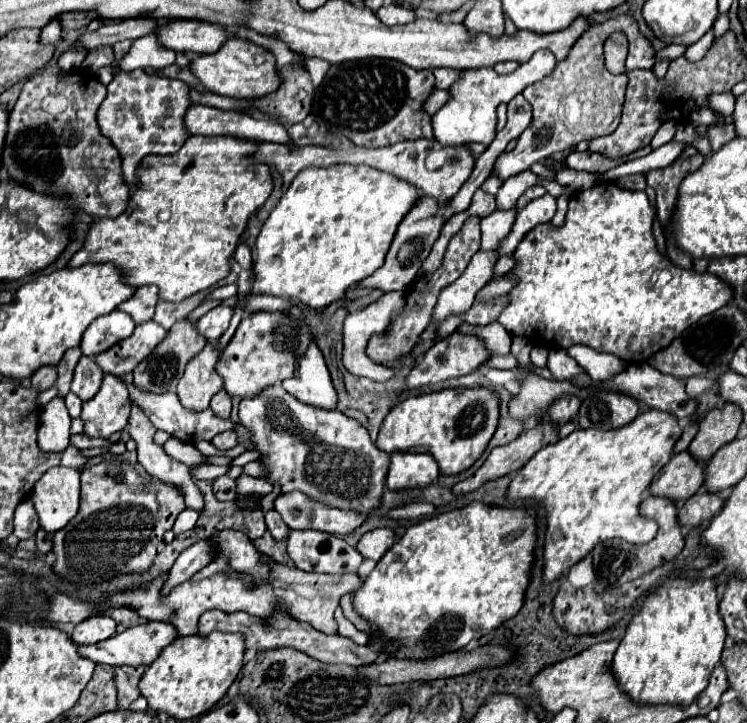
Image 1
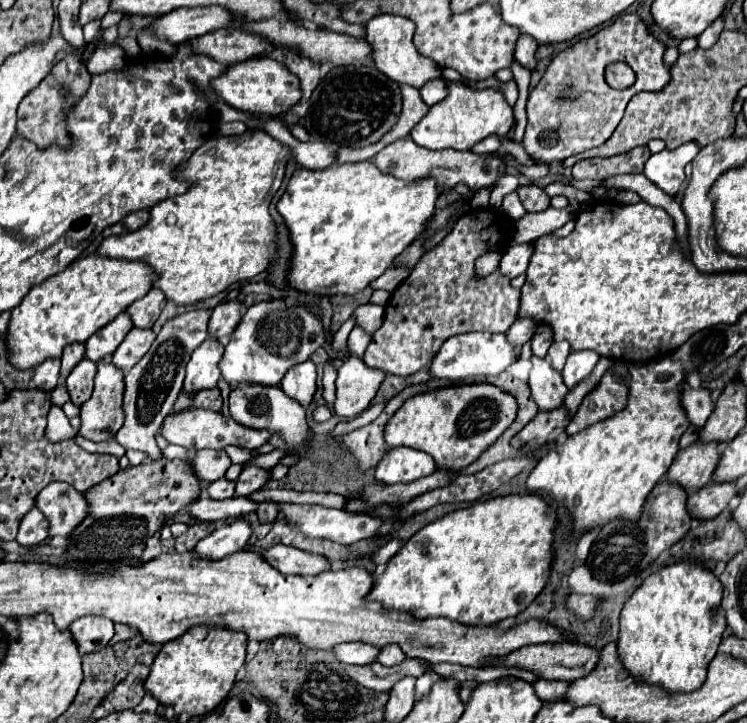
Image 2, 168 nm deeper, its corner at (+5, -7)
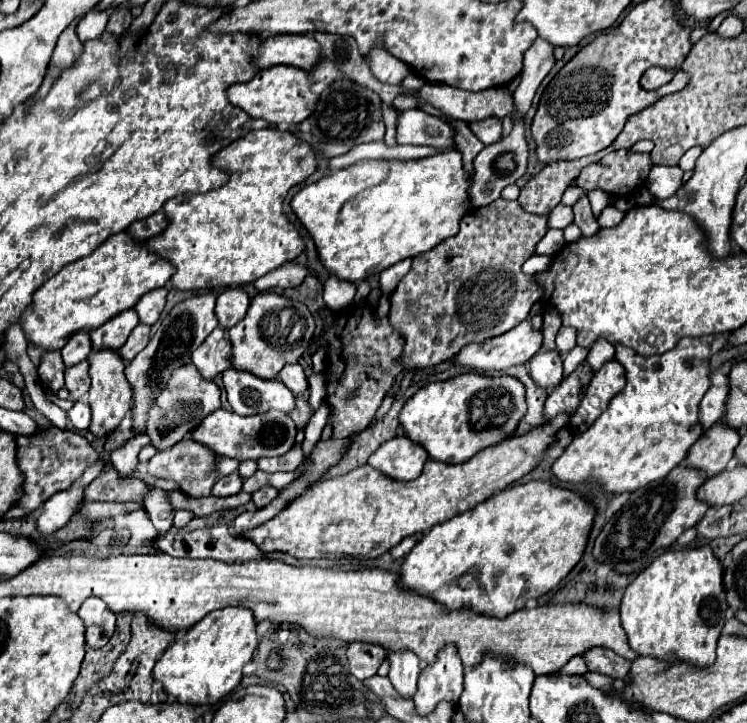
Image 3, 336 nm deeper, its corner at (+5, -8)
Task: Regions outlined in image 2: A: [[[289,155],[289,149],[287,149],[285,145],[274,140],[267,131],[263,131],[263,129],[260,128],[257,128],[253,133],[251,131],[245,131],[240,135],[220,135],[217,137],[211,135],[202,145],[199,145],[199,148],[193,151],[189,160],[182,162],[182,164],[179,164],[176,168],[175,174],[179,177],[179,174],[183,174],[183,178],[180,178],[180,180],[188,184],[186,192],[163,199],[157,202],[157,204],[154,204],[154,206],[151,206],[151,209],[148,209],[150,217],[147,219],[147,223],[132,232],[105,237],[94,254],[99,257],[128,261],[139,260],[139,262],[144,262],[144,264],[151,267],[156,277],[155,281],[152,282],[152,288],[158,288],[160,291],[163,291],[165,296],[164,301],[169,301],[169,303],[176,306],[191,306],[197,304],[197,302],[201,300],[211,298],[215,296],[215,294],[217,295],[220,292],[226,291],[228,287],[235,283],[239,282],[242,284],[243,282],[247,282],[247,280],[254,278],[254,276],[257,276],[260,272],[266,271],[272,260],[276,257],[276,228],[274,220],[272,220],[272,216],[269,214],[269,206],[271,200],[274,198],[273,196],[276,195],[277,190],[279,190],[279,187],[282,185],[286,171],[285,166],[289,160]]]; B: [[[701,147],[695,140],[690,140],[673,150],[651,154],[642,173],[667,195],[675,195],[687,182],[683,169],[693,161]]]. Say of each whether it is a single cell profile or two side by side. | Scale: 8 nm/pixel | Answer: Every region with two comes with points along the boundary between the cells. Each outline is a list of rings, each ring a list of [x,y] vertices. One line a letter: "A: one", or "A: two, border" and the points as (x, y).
A: one
B: one

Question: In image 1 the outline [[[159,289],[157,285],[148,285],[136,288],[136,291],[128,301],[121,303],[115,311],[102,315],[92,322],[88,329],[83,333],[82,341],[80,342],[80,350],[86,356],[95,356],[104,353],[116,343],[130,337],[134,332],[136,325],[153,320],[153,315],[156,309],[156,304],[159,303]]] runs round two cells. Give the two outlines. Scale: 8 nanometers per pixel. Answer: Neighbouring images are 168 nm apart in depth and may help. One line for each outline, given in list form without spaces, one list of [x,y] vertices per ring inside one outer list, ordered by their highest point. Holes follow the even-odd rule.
[[[148,285],[136,288],[128,301],[121,303],[119,311],[124,311],[132,317],[136,325],[153,320],[156,304],[159,303],[159,289],[157,285]]]
[[[117,308],[111,313],[98,317],[89,325],[83,333],[80,350],[86,356],[104,353],[116,343],[130,337],[135,327],[132,317]]]

